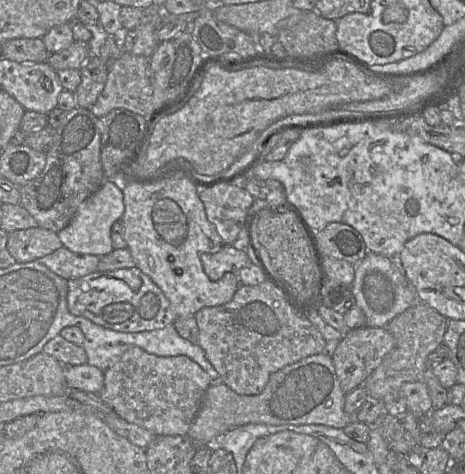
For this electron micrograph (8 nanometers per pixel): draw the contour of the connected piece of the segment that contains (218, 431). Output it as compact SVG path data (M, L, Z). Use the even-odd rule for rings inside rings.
M322 353L312 355L273 373L262 393L258 395L239 395L224 383L213 382L204 394L187 435L198 446L216 446L216 442L230 429L246 424L320 424L343 429L354 419L354 415L346 413L344 409L345 395L340 387L332 357Z

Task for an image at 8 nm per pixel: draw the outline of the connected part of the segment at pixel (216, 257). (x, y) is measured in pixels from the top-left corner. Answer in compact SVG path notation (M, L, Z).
M225 245L217 253L200 255L200 260L211 281L220 280L225 273L237 275L240 269L252 264L246 251Z

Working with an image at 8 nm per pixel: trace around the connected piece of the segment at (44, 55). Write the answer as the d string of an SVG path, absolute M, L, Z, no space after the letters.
M16 38L2 44L2 57L15 62L46 62L51 55L42 38Z

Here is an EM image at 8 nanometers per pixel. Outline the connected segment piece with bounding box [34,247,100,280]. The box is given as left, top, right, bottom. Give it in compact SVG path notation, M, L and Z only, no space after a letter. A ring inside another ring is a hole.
M61 247L34 261L40 261L58 276L70 280L82 278L98 271L99 260L98 256L76 254Z

